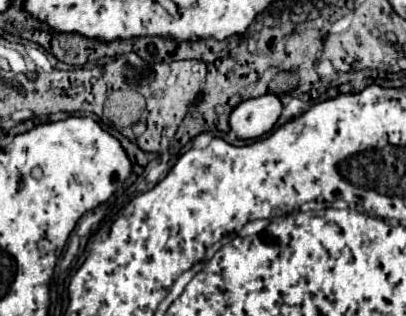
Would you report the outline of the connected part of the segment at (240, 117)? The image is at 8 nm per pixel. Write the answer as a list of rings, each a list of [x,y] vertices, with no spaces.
[[[263,94],[259,98],[243,100],[231,112],[231,130],[241,138],[259,138],[275,126],[277,118],[281,116],[283,104],[277,94]]]

